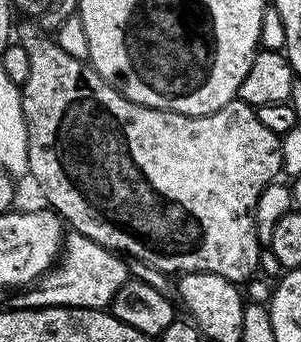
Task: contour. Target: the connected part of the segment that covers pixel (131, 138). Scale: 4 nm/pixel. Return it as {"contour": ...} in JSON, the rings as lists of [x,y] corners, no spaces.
{"contour":[[[38,24],[18,26],[18,44],[29,51],[29,79],[21,87],[23,99],[23,114],[27,128],[27,142],[29,143],[29,167],[27,172],[41,183],[45,191],[48,206],[62,218],[74,232],[93,239],[101,247],[110,249],[112,253],[122,255],[131,261],[140,261],[149,267],[157,267],[157,271],[168,275],[182,275],[185,273],[212,273],[221,275],[225,279],[236,283],[244,283],[255,273],[259,265],[261,246],[255,230],[255,208],[257,199],[261,199],[261,191],[276,180],[275,177],[284,172],[280,134],[269,131],[269,127],[261,124],[255,114],[256,106],[246,105],[241,100],[230,101],[225,107],[213,111],[209,115],[190,117],[180,113],[170,113],[164,109],[150,109],[144,105],[133,103],[125,95],[116,91],[109,82],[101,79],[97,71],[92,69],[87,61],[73,59],[66,51],[55,44],[54,36],[48,35]]]}

